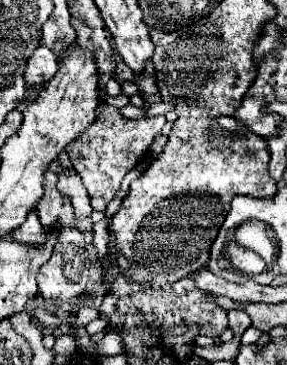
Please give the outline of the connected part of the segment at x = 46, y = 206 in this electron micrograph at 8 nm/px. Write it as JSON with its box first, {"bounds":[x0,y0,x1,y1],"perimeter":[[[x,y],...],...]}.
{"bounds":[38,170,74,228],"perimeter":[[[46,170],[44,174],[44,194],[38,200],[38,216],[44,228],[50,228],[56,220],[60,220],[62,226],[72,226],[74,222],[74,210],[70,200],[62,198],[62,194],[56,190],[56,180],[58,176],[52,170]]]}

